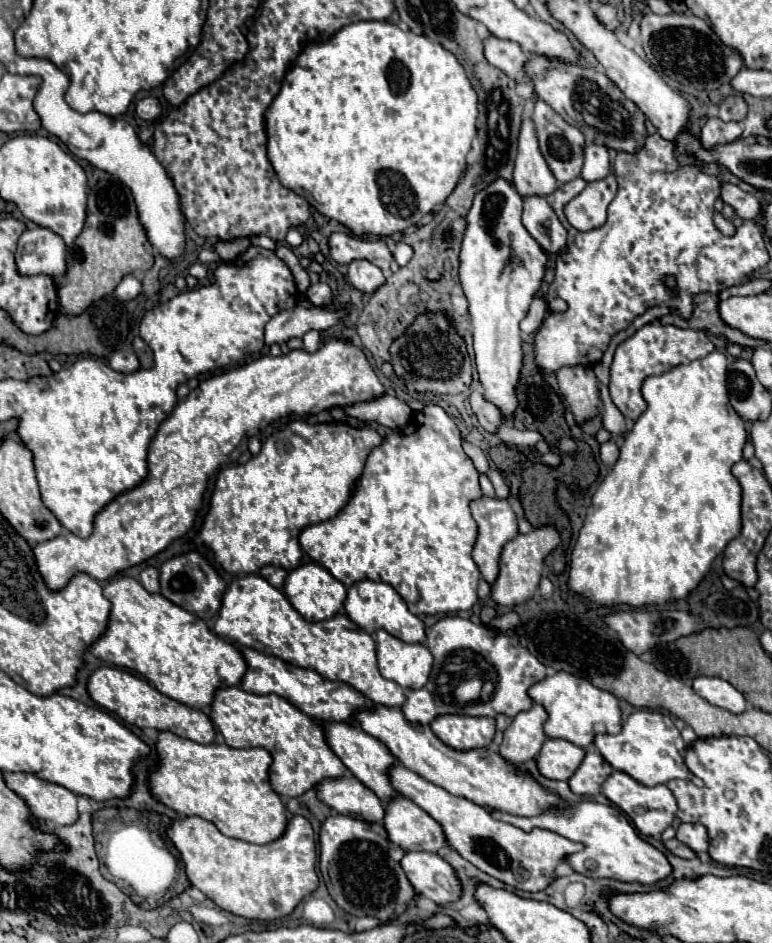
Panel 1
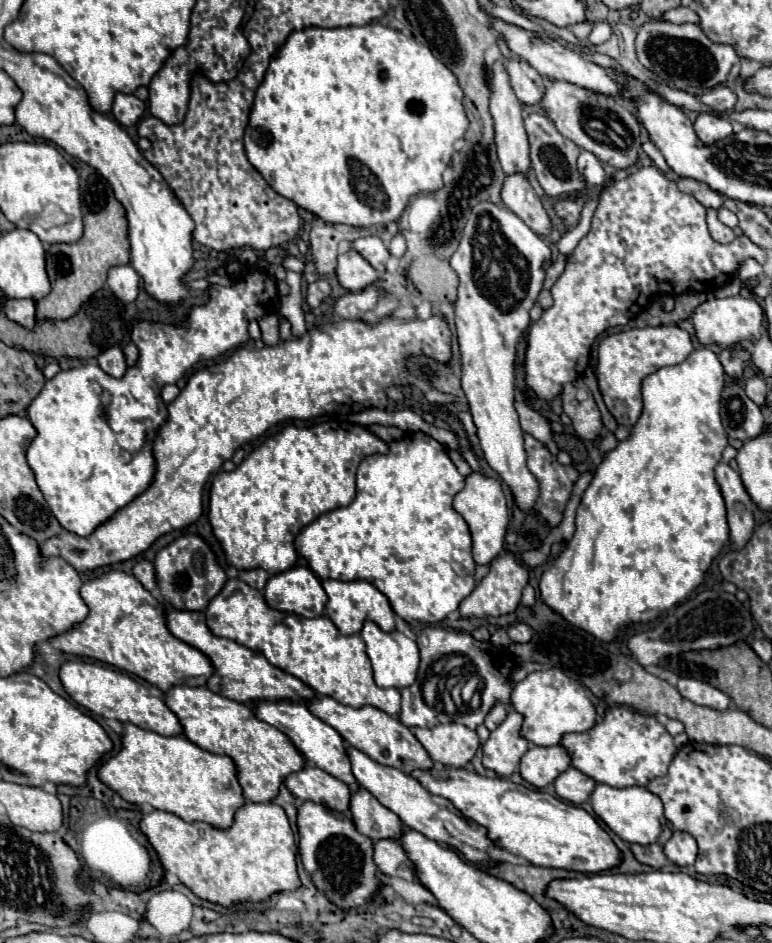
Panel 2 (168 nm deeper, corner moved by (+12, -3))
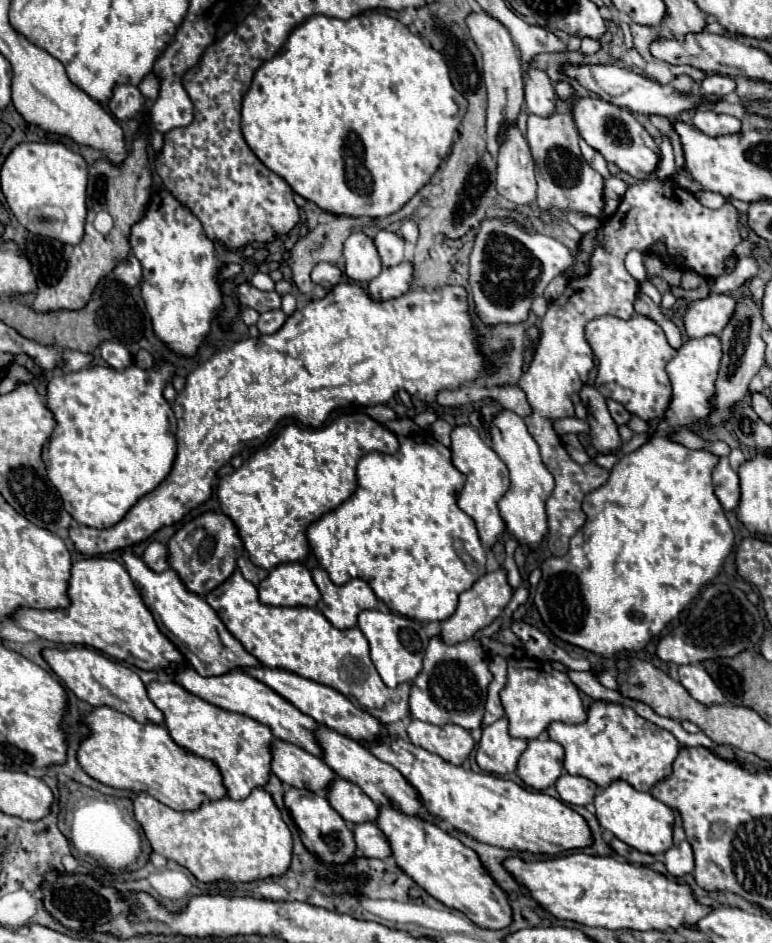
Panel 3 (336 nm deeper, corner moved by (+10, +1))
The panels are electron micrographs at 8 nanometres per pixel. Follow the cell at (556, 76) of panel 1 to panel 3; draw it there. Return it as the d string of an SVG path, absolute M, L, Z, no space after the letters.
M574 98L570 104L572 104L570 108L572 120L576 124L578 134L608 162L616 164L622 172L638 180L644 180L648 178L648 174L654 172L660 160L660 148L630 110L624 110L600 98Z

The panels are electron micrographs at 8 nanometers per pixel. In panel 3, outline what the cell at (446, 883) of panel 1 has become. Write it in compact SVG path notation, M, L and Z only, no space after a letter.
M364 822L354 826L354 838L358 856L378 858L378 860L386 860L392 856L390 844L386 844L386 836L382 836L382 830L374 822Z

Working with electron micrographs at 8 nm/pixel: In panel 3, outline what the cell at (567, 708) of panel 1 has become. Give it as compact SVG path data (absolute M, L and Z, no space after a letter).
M530 658L510 660L508 684L500 692L500 700L510 722L512 738L538 738L554 720L566 724L582 724L586 720L586 708L582 704L578 688L572 684L566 672L554 670L550 662L538 662Z

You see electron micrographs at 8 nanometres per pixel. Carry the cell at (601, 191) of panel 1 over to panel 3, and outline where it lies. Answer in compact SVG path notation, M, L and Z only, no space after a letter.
M528 114L528 144L536 164L536 206L542 212L544 222L552 222L554 216L562 216L562 210L576 210L596 218L604 214L604 198L602 184L604 178L584 162L580 152L580 136L572 122L570 114L554 114L554 116L534 116Z

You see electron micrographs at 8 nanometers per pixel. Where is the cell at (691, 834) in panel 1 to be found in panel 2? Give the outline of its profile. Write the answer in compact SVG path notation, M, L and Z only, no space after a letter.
M674 832L674 836L662 846L666 858L676 866L692 866L696 860L696 840L686 832Z

